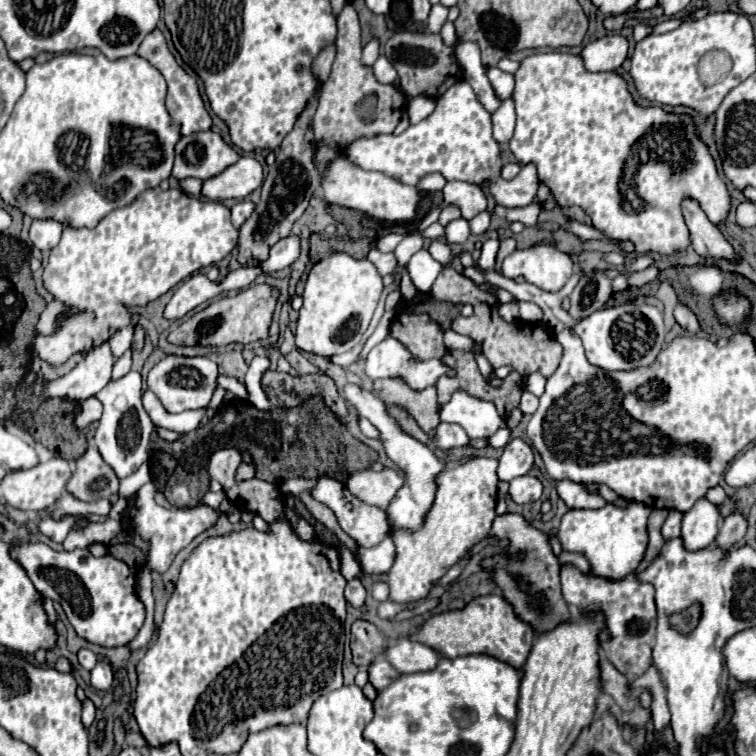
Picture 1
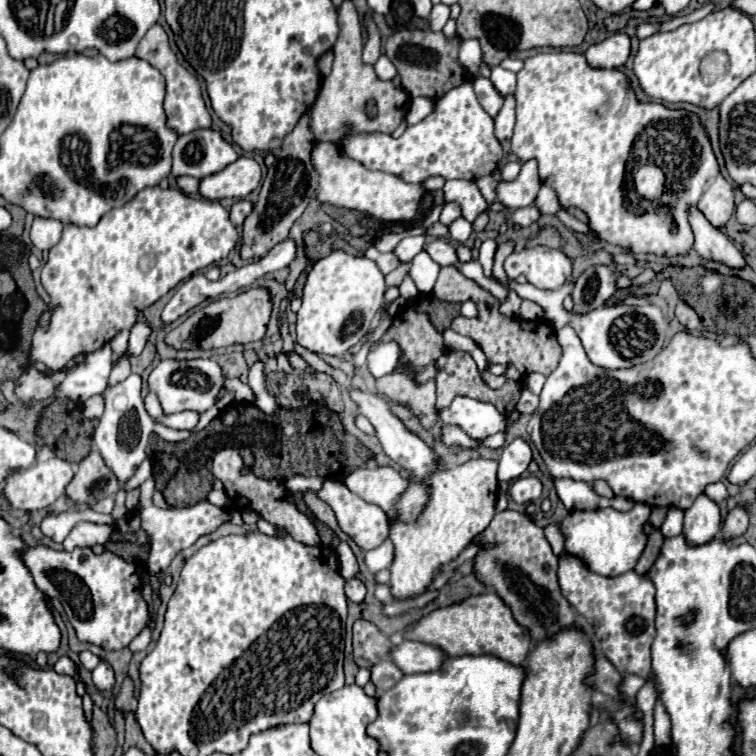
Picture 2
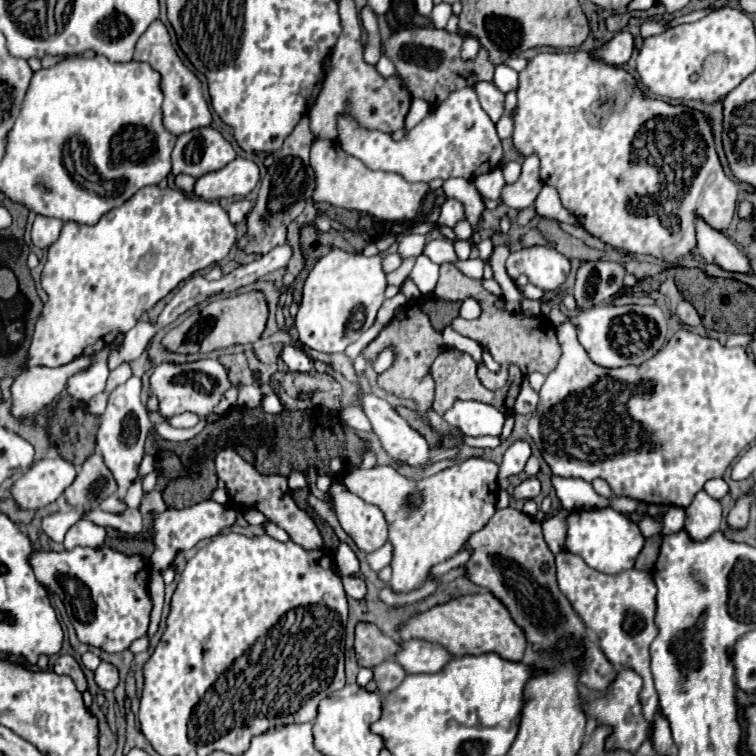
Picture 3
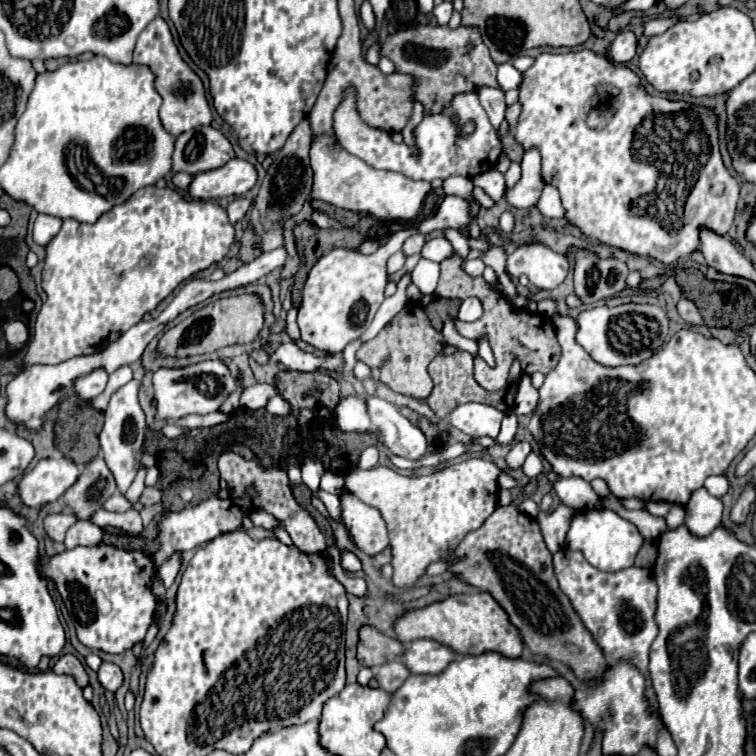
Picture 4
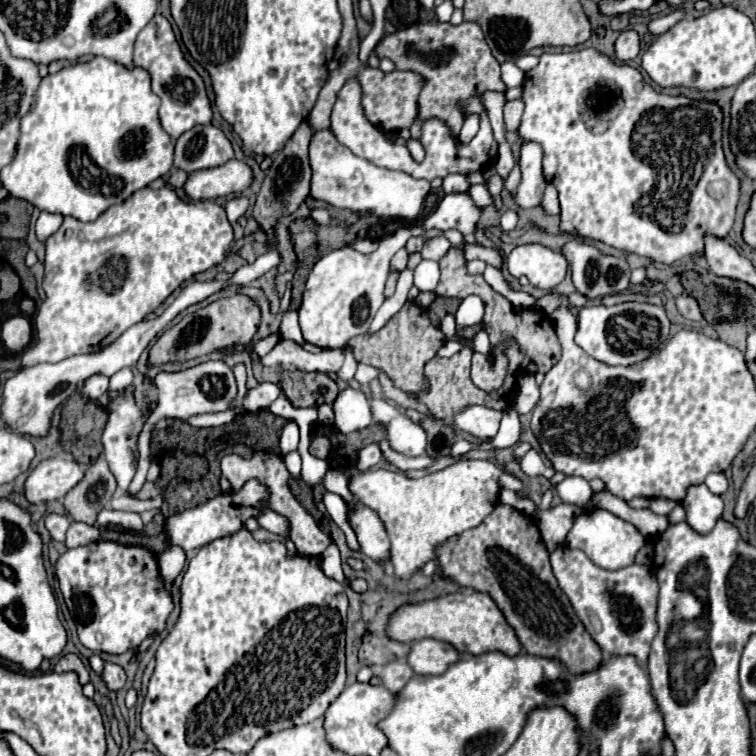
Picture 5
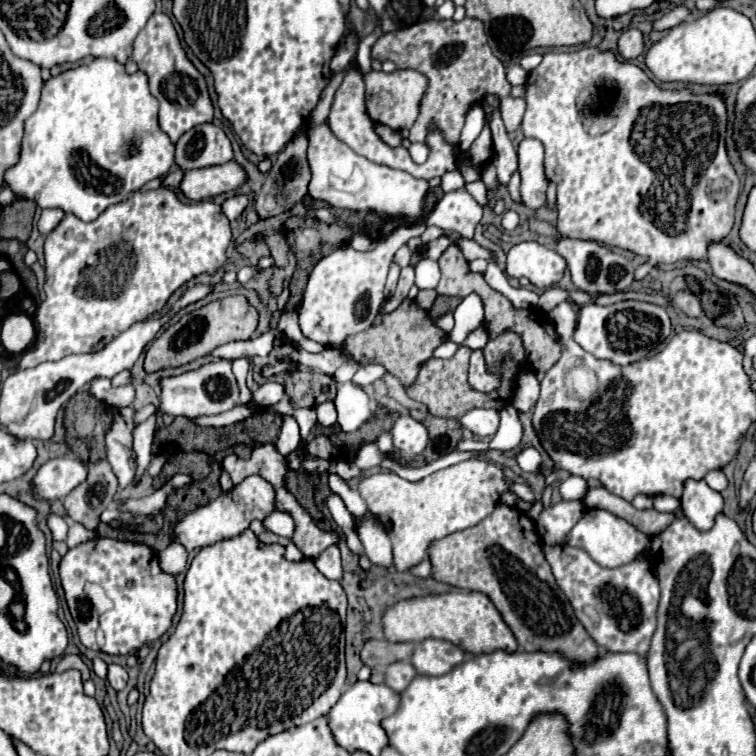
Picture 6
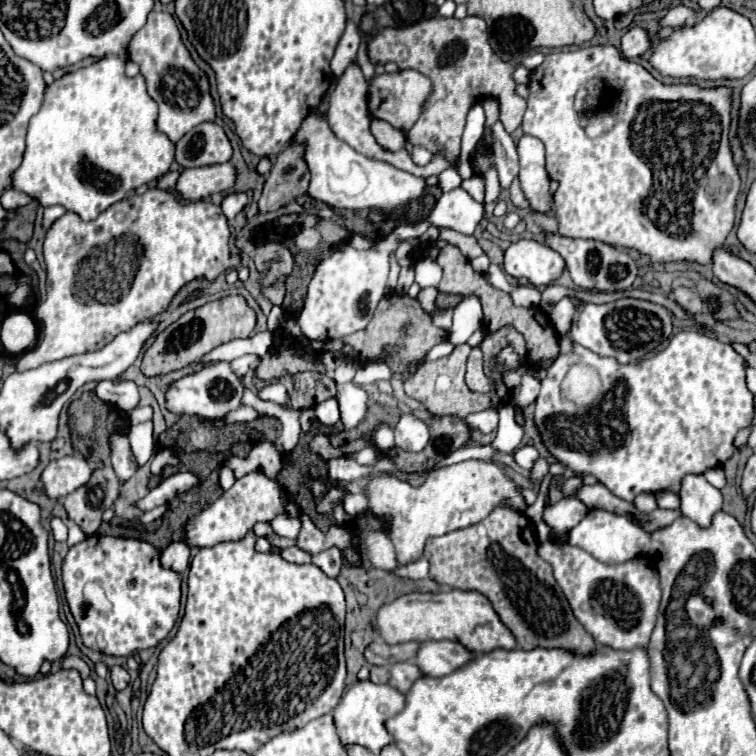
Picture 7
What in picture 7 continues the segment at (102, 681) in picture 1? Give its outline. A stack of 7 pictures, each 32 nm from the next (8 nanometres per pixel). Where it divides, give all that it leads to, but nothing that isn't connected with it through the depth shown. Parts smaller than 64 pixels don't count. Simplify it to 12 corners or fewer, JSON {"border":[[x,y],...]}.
{"border":[[122,666],[112,668],[112,684],[124,690],[130,682],[128,672]]}

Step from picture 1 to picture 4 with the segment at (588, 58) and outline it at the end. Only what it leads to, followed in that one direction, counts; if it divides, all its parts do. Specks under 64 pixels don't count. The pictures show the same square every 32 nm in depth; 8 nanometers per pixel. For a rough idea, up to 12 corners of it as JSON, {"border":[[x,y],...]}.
{"border":[[622,30],[610,46],[608,58],[628,62],[636,56],[638,40]]}

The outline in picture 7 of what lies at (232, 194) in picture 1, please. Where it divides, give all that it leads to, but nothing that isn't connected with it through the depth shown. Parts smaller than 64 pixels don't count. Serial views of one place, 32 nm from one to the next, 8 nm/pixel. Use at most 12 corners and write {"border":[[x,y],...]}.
{"border":[[230,162],[184,168],[174,190],[202,200],[234,184]]}

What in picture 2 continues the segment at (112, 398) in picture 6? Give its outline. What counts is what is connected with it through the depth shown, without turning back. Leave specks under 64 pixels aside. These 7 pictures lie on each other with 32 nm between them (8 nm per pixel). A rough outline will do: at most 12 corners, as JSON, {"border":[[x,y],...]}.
{"border":[[108,344],[64,378],[56,396],[86,402],[102,394],[112,370]]}

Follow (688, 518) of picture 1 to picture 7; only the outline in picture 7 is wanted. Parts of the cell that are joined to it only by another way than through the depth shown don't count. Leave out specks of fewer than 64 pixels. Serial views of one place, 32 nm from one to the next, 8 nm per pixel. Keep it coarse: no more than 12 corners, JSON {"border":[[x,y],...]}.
{"border":[[688,474],[680,484],[684,516],[708,526],[722,508],[722,494]]}

